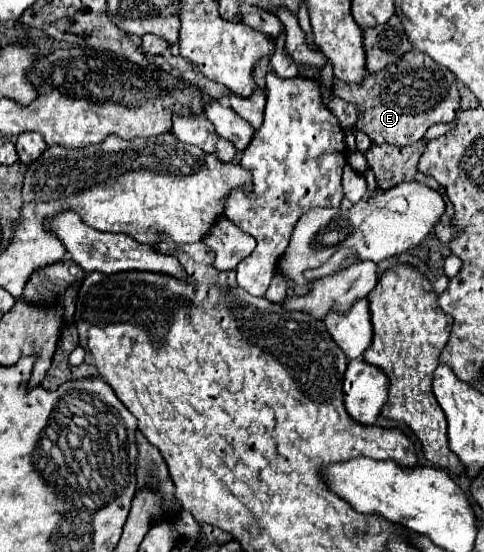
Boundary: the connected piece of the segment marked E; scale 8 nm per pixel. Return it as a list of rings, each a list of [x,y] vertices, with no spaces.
[[[411,50],[395,62],[395,66],[387,66],[379,74],[369,74],[361,84],[347,84],[333,80],[333,92],[359,106],[363,114],[359,122],[359,130],[363,130],[373,144],[393,144],[407,146],[419,142],[429,126],[439,122],[451,122],[459,112],[459,88],[457,78],[451,70],[433,62],[427,54],[419,50]]]

